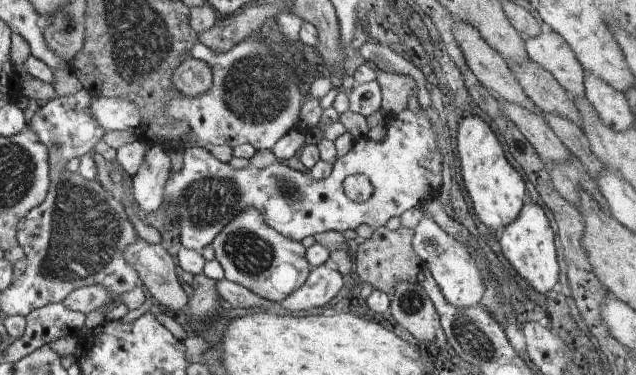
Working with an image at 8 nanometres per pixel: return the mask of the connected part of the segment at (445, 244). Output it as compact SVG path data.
M423 215L420 223L413 229L412 249L422 261L423 268L431 271L446 301L457 308L478 305L486 291L487 283L476 266L476 260L472 258L464 244L458 242L426 215Z

